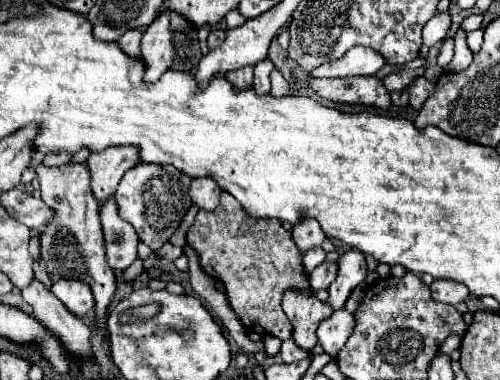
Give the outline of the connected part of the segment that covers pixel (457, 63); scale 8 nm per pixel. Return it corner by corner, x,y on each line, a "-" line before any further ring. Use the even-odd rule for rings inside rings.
458,28
455,35
454,59
452,59
452,63
448,65
448,71
452,71
452,73
464,71
464,69
472,63
472,57
474,57
474,55
472,55
472,51
468,49
466,43
466,32

